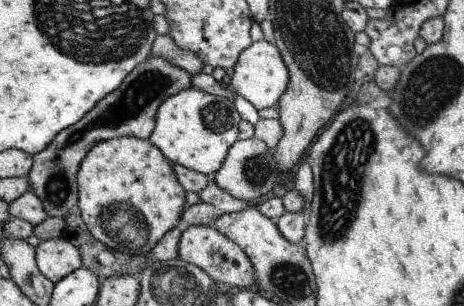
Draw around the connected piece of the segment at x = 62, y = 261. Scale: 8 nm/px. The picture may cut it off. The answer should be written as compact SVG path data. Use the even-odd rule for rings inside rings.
M62 236L38 242L35 263L40 274L54 284L81 267L78 250Z

